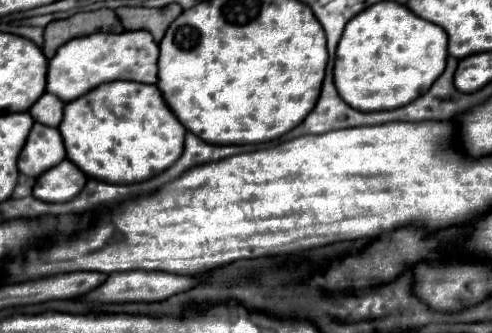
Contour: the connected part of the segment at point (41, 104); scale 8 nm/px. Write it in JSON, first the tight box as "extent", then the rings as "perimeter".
{"extent":[29,94,65,126],"perimeter":[[[43,94],[29,110],[29,114],[33,116],[35,122],[39,124],[45,124],[45,126],[59,126],[61,120],[63,120],[63,108],[65,104],[55,98],[53,94]]]}

